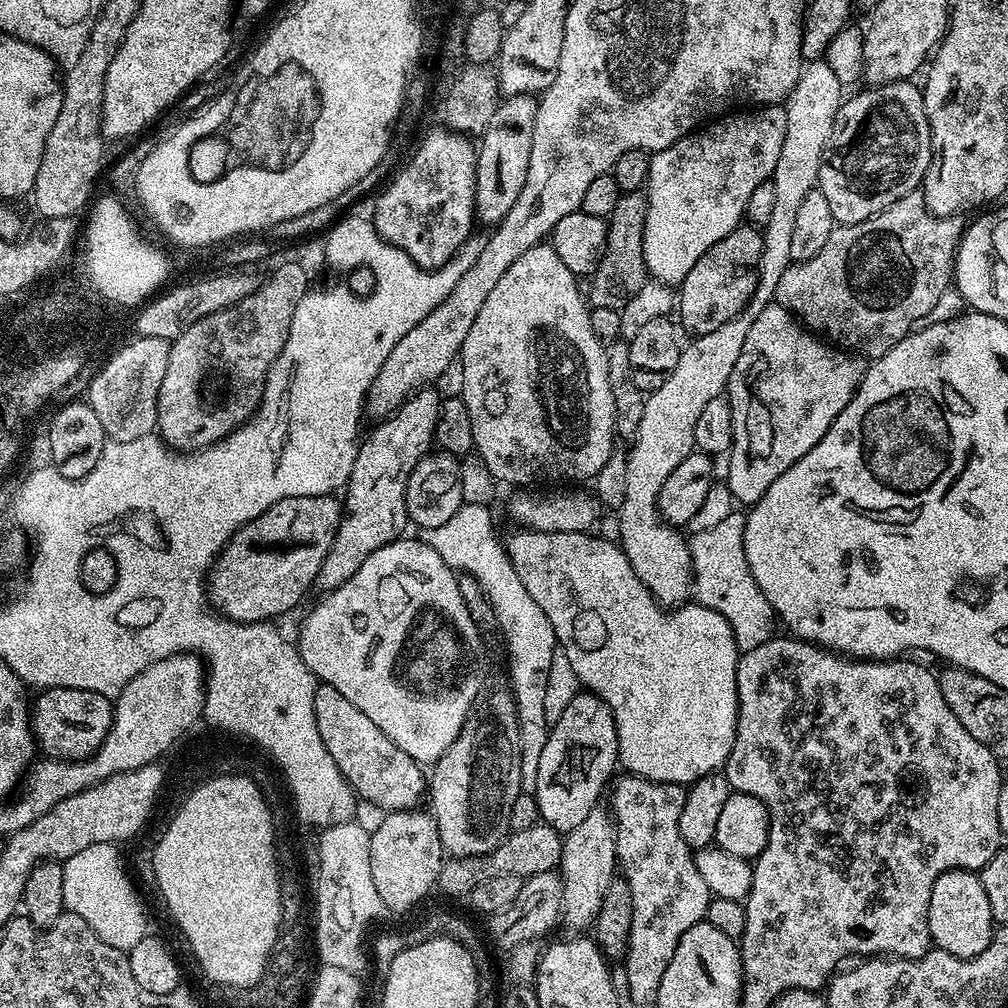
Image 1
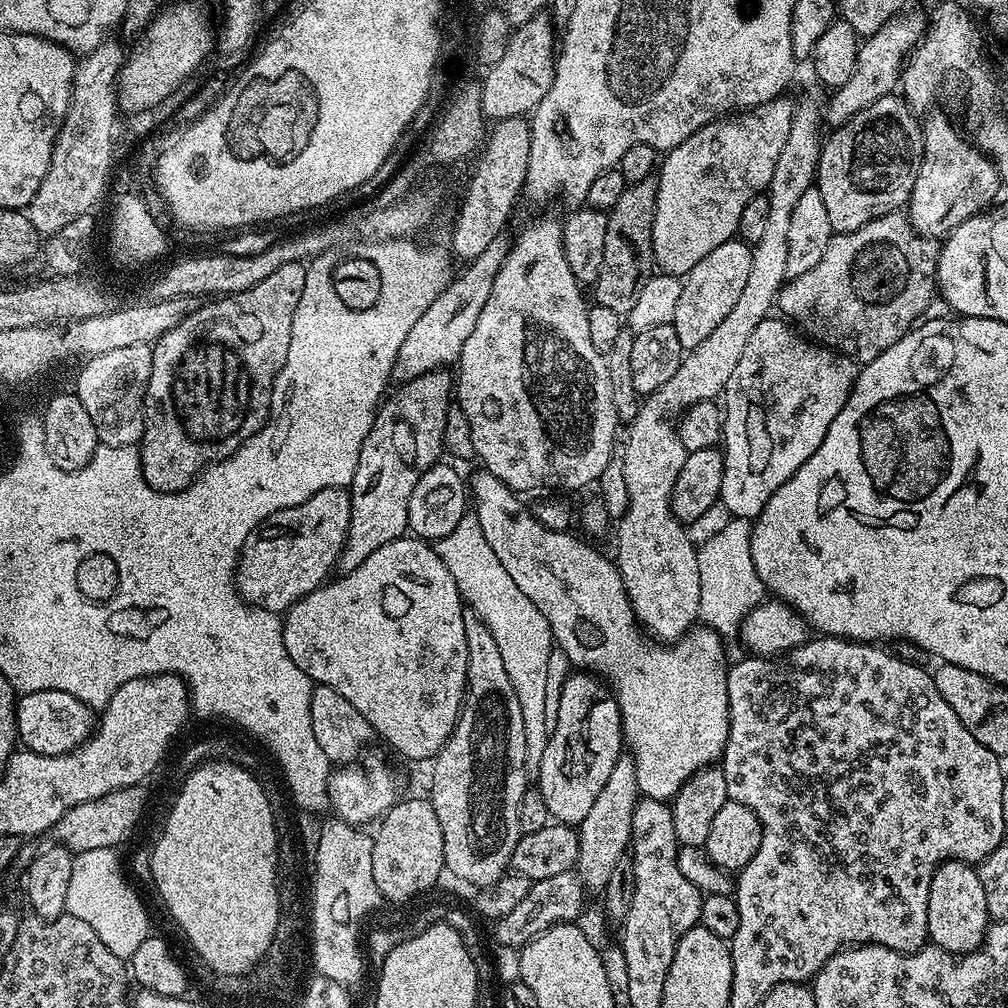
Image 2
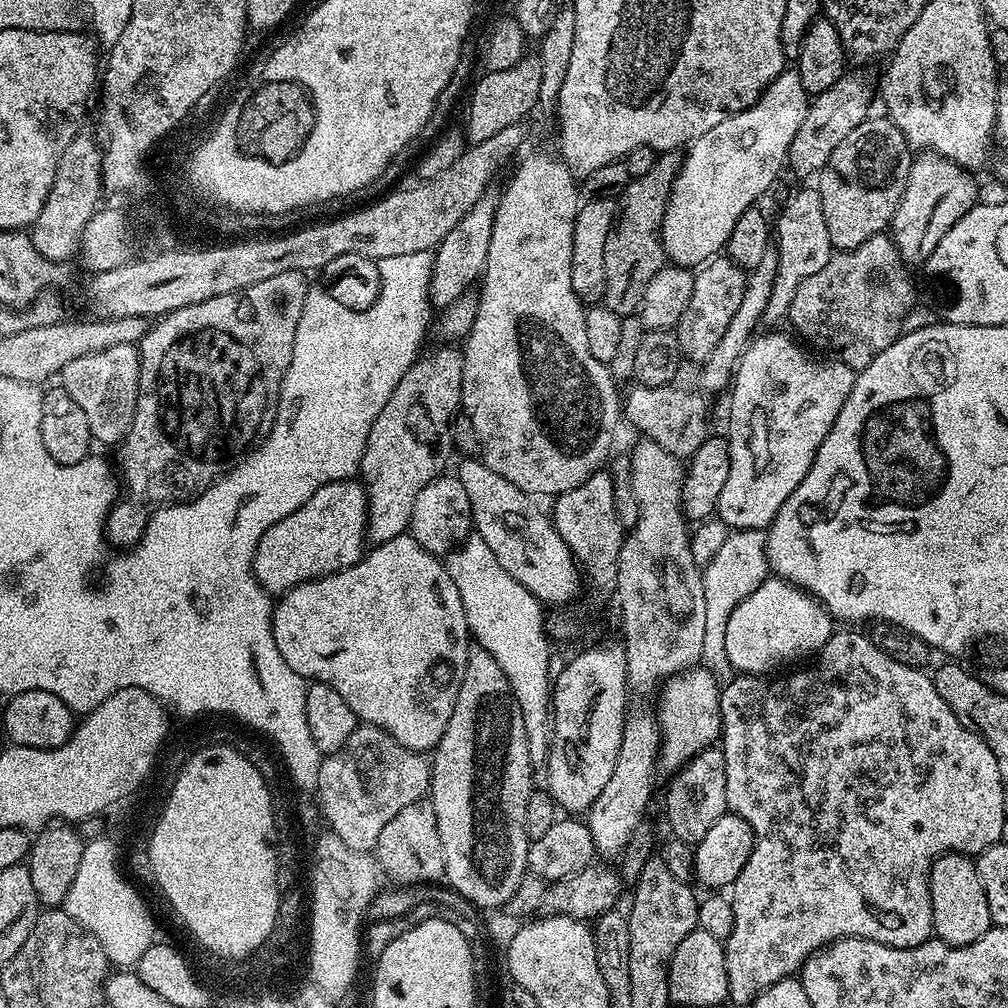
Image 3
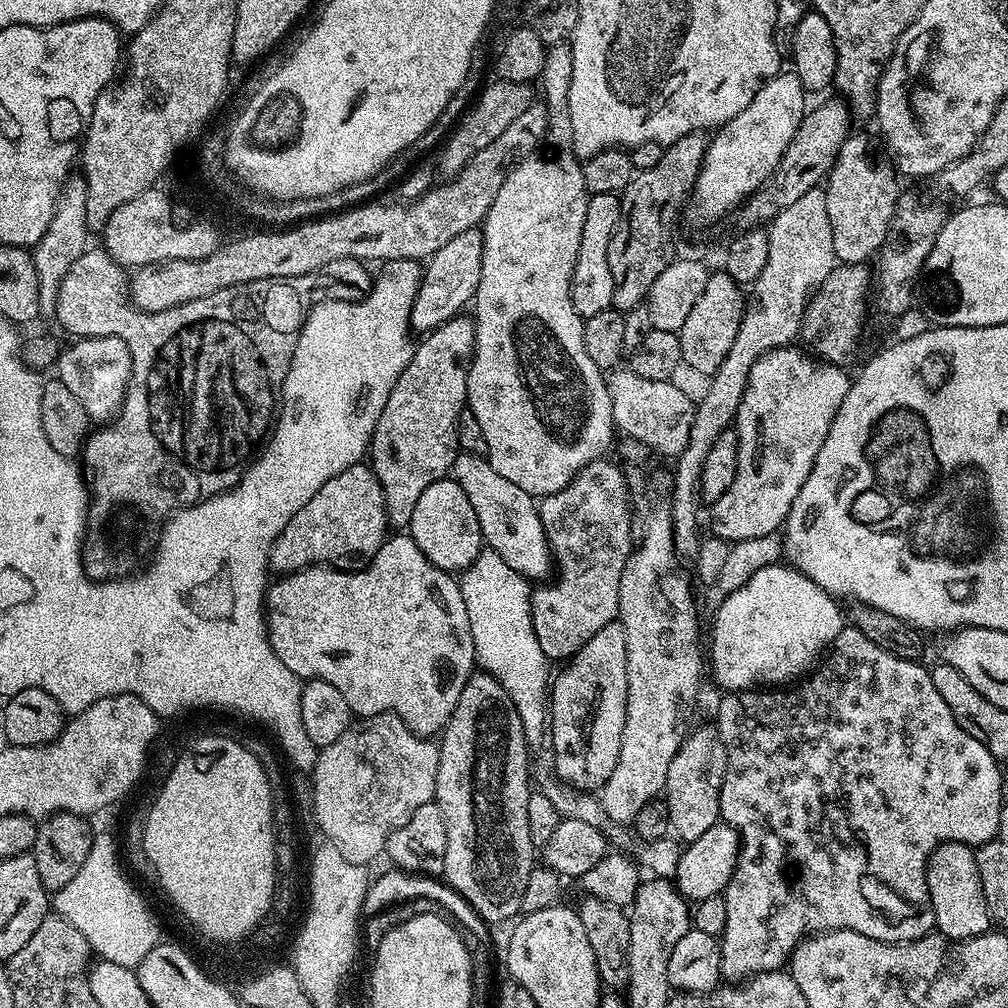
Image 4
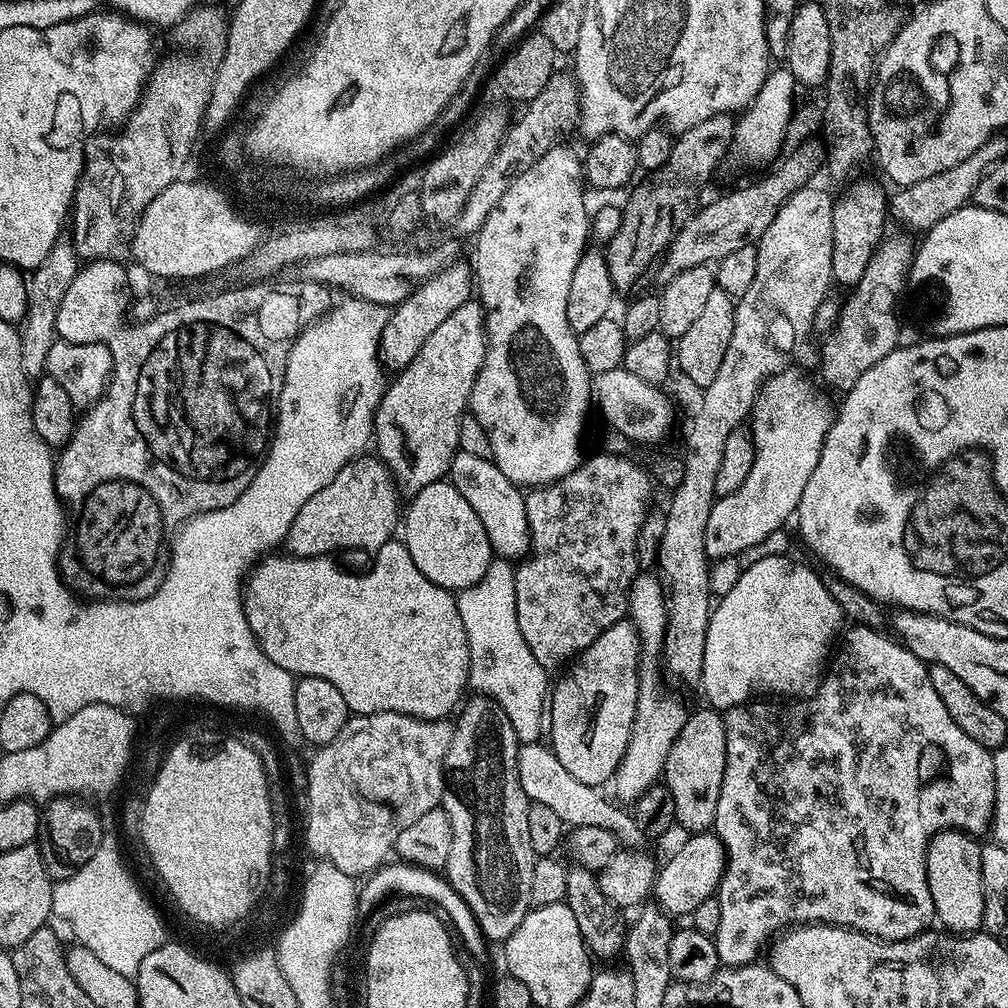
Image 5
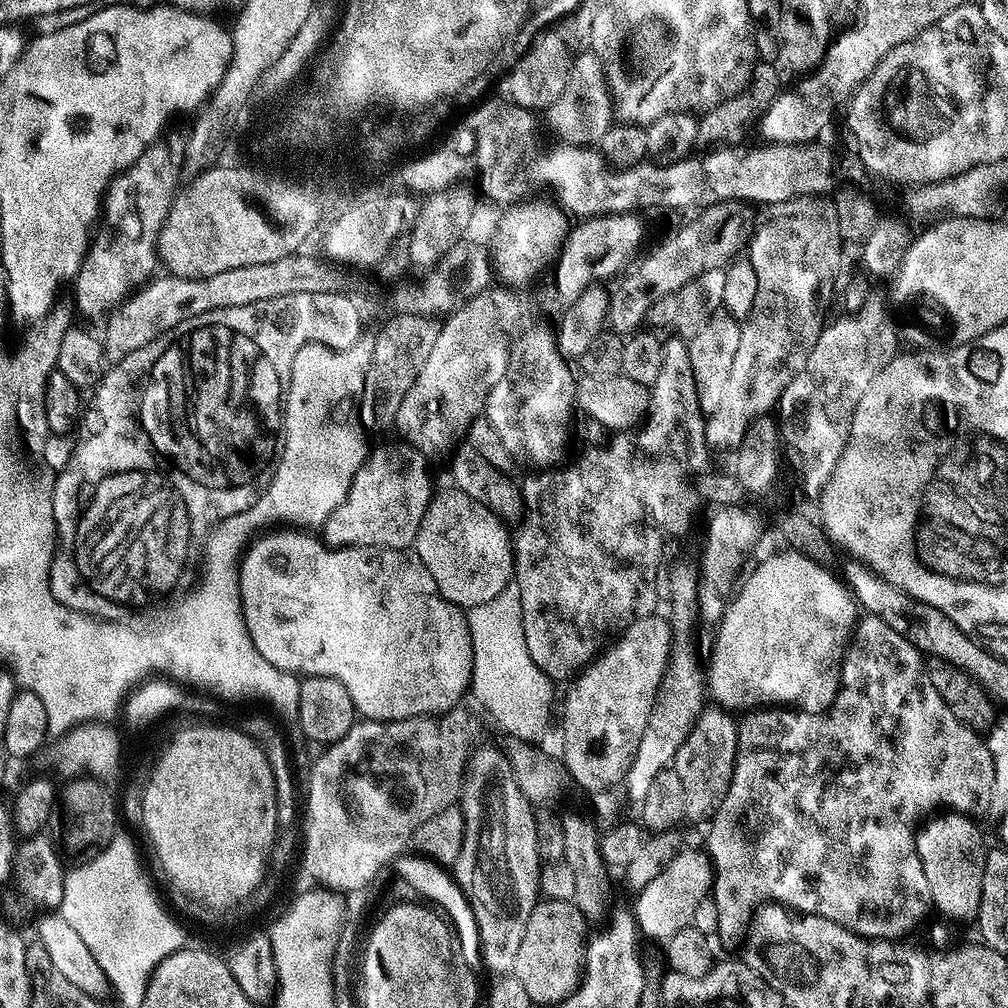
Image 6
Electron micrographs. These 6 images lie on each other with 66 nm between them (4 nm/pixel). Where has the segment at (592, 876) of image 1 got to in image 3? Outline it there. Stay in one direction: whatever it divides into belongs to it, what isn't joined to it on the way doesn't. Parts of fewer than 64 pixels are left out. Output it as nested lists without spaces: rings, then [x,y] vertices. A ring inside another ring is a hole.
[[[650,711],[627,713],[622,734],[622,746],[618,746],[618,762],[614,762],[614,774],[606,782],[602,794],[588,809],[586,823],[593,835],[595,855],[619,857],[635,830],[645,819],[644,811],[652,800],[652,787],[656,784],[658,757],[660,755],[661,734],[657,717]]]

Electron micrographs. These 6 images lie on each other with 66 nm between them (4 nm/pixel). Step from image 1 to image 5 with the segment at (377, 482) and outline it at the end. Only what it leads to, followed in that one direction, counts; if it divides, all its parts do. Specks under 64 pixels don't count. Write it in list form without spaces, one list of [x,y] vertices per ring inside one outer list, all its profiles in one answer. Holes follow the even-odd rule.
[[[473,298],[466,301],[426,342],[422,342],[422,350],[407,366],[399,369],[396,381],[389,383],[384,390],[384,397],[376,407],[376,423],[374,425],[375,455],[384,461],[397,489],[405,497],[417,496],[422,489],[434,482],[445,479],[452,471],[452,459],[460,451],[458,442],[458,426],[460,419],[470,408],[474,382],[482,370],[484,355],[488,349],[488,337],[484,330],[486,313],[479,301]]]

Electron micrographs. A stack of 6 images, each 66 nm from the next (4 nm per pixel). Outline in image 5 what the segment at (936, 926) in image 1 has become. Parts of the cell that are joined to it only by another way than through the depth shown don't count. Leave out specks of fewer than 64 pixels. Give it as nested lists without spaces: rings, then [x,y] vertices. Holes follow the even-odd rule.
[[[949,830],[946,832],[940,832],[936,836],[933,836],[931,842],[928,843],[928,853],[926,854],[926,874],[928,875],[928,881],[930,882],[930,898],[934,898],[934,910],[936,911],[935,919],[941,920],[943,927],[952,934],[976,934],[984,927],[984,887],[982,886],[982,862],[980,861],[980,849],[982,847],[981,841],[975,835],[967,832],[958,832],[955,830]]]

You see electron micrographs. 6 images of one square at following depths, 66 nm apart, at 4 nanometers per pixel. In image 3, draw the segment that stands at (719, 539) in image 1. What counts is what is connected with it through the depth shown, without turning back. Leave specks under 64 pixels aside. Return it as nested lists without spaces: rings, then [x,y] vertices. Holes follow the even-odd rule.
[[[738,528],[729,531],[722,546],[718,546],[714,558],[710,558],[710,562],[703,565],[702,575],[706,594],[704,651],[708,656],[720,658],[724,654],[726,622],[730,622],[730,614],[734,612],[734,606],[738,606],[738,602],[750,598],[750,594],[754,594],[754,590],[758,590],[758,586],[762,586],[762,582],[769,579],[770,569],[765,533],[759,528],[754,530]]]

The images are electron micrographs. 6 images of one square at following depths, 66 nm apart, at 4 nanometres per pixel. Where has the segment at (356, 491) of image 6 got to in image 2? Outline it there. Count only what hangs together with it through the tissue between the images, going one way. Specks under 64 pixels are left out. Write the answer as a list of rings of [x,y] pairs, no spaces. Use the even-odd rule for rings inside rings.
[[[327,488],[318,490],[318,494],[298,506],[283,508],[266,518],[260,527],[252,531],[250,538],[246,538],[240,551],[240,560],[236,563],[236,589],[242,599],[283,614],[306,594],[319,588],[329,579],[328,571],[337,567],[351,526],[351,510],[352,498],[348,488]]]

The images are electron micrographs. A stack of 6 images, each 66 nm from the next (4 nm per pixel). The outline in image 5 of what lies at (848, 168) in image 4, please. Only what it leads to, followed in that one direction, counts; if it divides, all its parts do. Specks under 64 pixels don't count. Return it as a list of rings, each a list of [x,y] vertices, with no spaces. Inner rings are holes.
[[[860,180],[847,185],[844,197],[833,203],[834,254],[832,255],[832,278],[844,290],[856,287],[862,278],[870,258],[885,239],[884,219],[889,219],[889,197],[872,180]],[[857,183],[857,184],[856,184]]]

